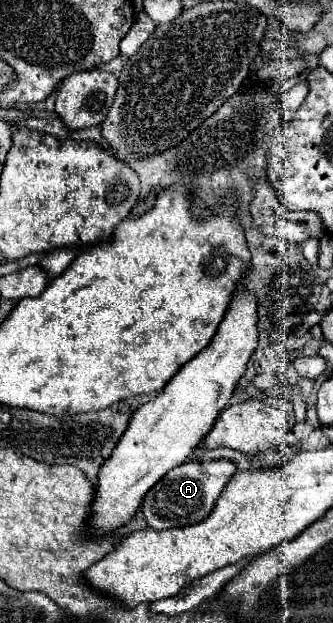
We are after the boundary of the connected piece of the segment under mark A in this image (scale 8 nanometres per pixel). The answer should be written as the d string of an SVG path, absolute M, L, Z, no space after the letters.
M224 458L206 460L206 462L184 462L176 468L172 468L144 496L142 512L146 516L146 522L154 530L168 530L168 528L190 526L190 524L202 522L204 518L208 518L208 514L216 506L220 492L224 492L228 480L232 480L236 470L238 470L236 464L232 464L232 460L224 460Z

